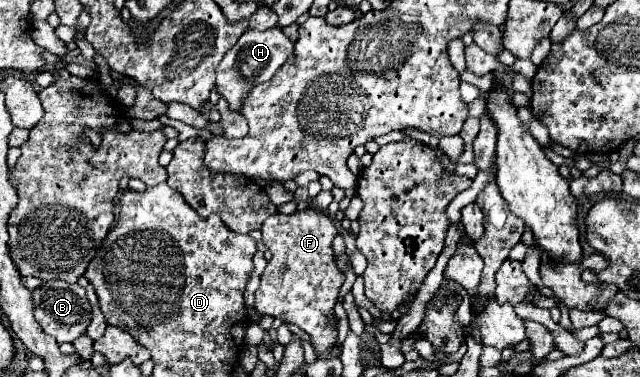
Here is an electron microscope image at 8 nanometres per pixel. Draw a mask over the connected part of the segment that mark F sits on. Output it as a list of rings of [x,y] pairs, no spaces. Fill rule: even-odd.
[[[314,208],[298,210],[290,216],[274,214],[262,226],[262,240],[272,252],[272,260],[261,275],[256,291],[256,310],[268,316],[280,316],[284,322],[300,326],[312,336],[314,354],[318,358],[330,358],[330,350],[336,344],[338,330],[330,326],[334,318],[334,304],[344,284],[344,274],[336,268],[332,238],[338,234],[334,220]]]

